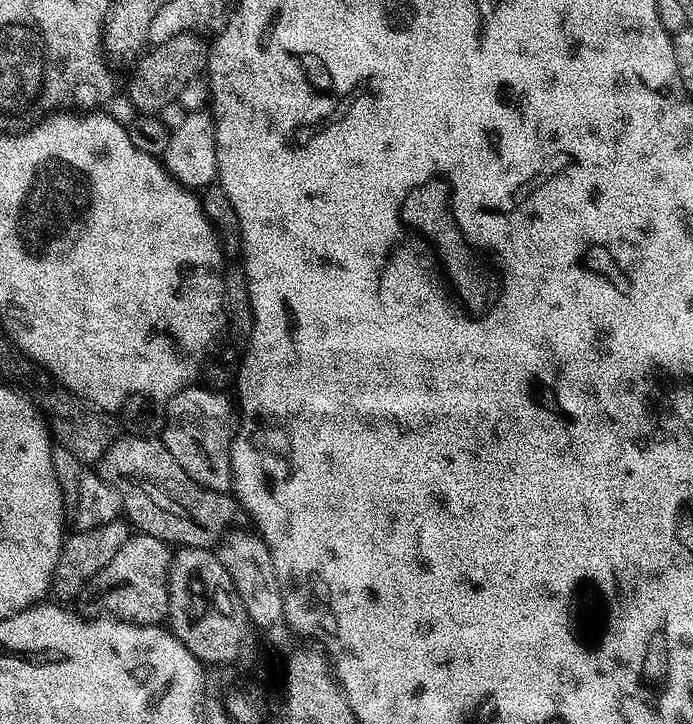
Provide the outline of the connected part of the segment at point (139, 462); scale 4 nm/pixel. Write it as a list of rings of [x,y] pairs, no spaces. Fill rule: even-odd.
[[[121,435],[98,461],[98,474],[123,497],[123,515],[130,521],[131,527],[145,536],[163,540],[169,546],[212,548],[219,545],[224,533],[233,525],[231,522],[236,512],[238,513],[237,501],[228,492],[215,492],[194,482],[194,478],[190,478],[190,474],[186,474],[186,470],[182,470],[182,466],[174,462],[174,454],[166,450],[164,441],[160,438],[151,440],[141,436]]]

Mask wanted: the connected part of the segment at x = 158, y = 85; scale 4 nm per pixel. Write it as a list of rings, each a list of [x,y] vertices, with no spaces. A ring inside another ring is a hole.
[[[195,31],[183,32],[164,44],[155,45],[151,49],[153,52],[145,51],[139,57],[140,65],[137,66],[136,73],[133,74],[132,81],[126,88],[126,94],[134,102],[137,113],[159,113],[160,108],[166,106],[166,102],[180,99],[182,88],[190,79],[201,75],[207,69],[210,48],[196,35]]]

